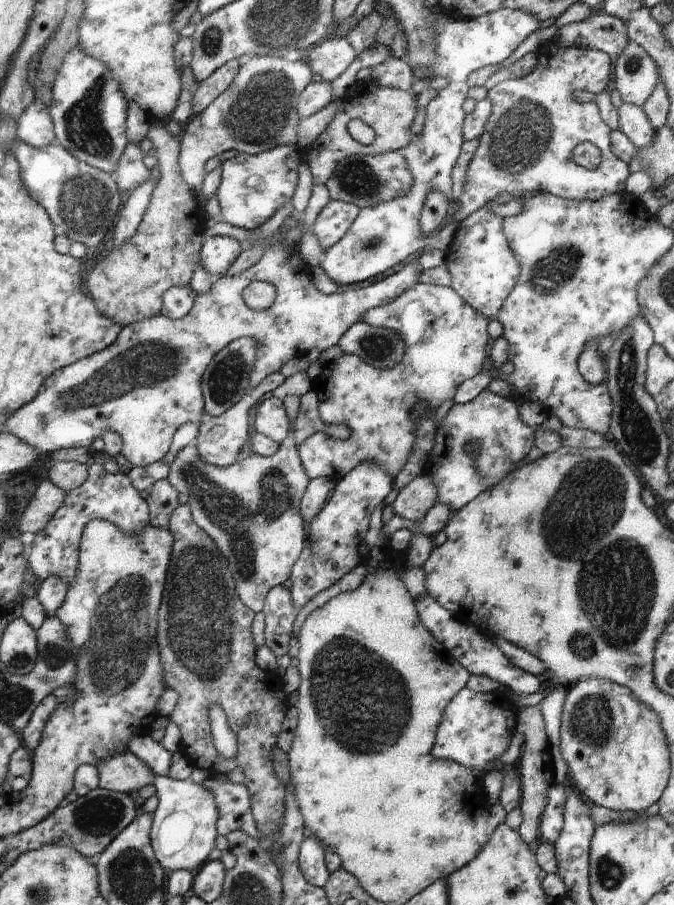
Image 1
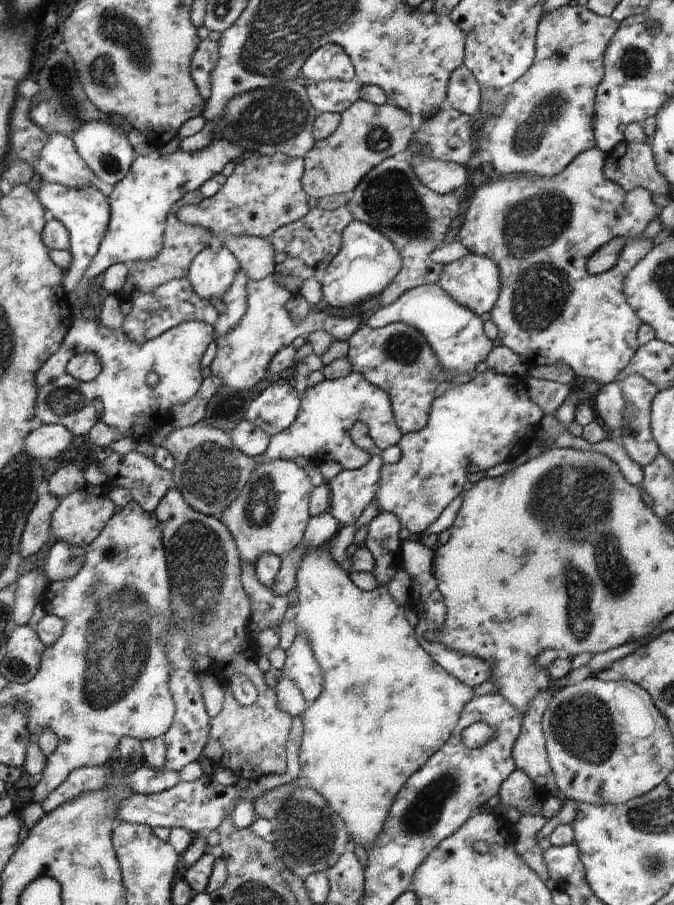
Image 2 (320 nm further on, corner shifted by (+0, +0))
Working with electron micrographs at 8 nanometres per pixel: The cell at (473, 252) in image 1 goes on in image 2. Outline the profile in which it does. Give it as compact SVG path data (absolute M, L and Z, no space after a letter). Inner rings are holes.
M472 252L463 259L443 266L437 282L456 302L469 308L477 315L490 312L496 304L500 292L499 268L485 256Z

